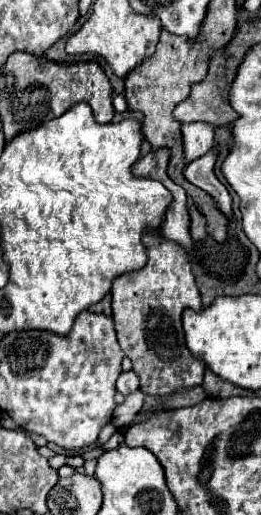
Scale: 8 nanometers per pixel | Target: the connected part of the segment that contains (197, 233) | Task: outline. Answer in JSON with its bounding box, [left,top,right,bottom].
[189,207,207,241]

